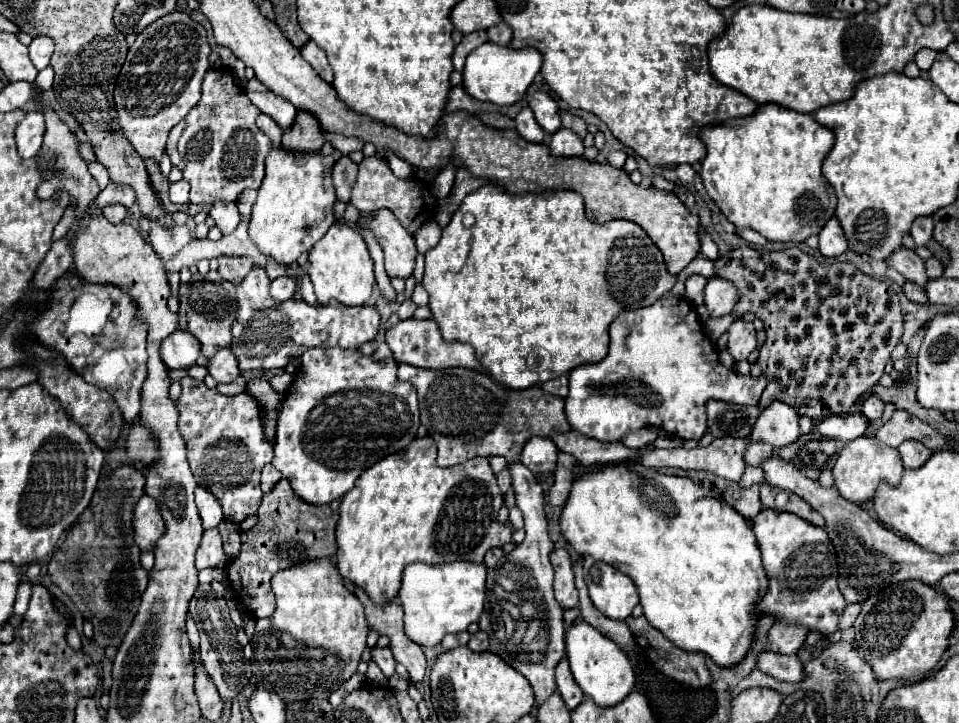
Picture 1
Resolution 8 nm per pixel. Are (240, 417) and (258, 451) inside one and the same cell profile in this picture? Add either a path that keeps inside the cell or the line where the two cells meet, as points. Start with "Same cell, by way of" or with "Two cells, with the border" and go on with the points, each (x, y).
Same cell, by way of (254, 442)

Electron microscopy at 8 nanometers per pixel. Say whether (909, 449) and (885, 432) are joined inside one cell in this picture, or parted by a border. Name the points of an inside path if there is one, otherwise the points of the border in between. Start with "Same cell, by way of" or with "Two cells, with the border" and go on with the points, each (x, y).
Two cells, with the border (898, 449), (898, 446), (904, 440), (919, 440), (924, 443), (926, 448), (933, 451)

